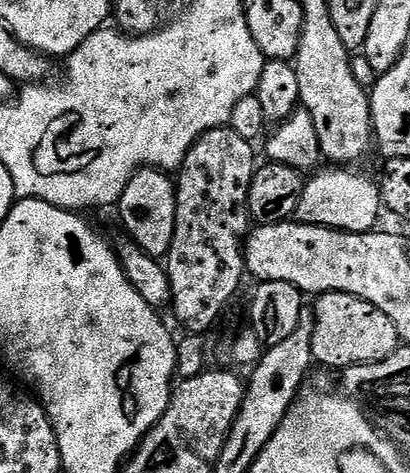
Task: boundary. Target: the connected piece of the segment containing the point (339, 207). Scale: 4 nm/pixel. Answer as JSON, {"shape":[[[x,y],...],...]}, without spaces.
{"shape":[[[340,165],[327,166],[326,171],[315,172],[306,182],[301,191],[301,199],[294,210],[295,220],[302,224],[319,224],[346,232],[368,232],[377,228],[378,217],[382,214],[382,197],[379,184],[358,169],[349,169]]]}

